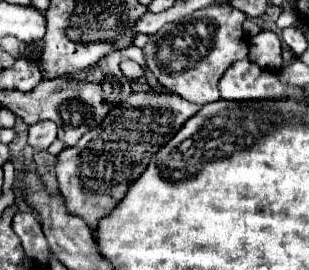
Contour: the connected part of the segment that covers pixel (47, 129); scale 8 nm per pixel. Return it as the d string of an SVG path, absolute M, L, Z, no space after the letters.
M40 121L34 123L28 129L28 145L36 151L44 151L50 147L50 143L56 139L56 125L52 121Z

